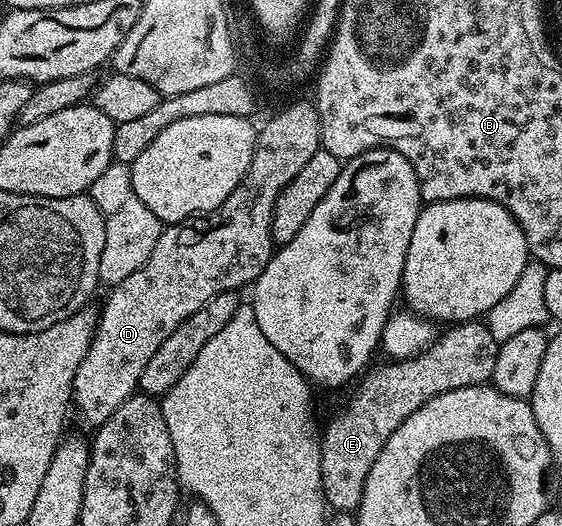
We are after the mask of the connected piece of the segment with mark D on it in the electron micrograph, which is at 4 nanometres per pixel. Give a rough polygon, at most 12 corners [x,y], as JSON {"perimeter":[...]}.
{"perimeter":[[316,105],[257,130],[235,192],[166,225],[108,291],[73,381],[93,428],[159,344],[273,259],[279,194],[321,145]]}

